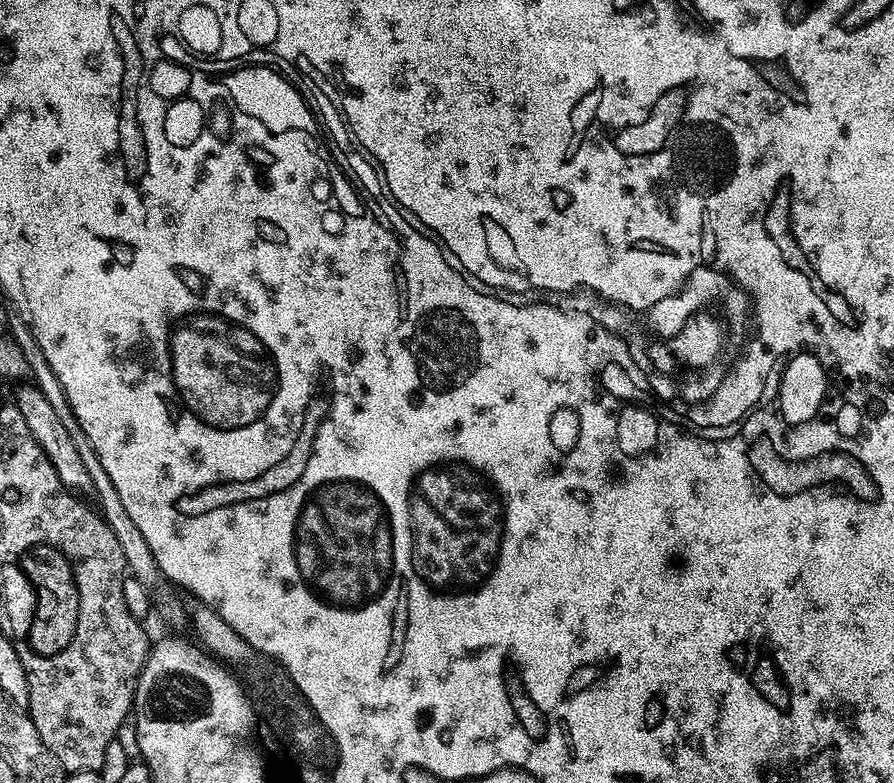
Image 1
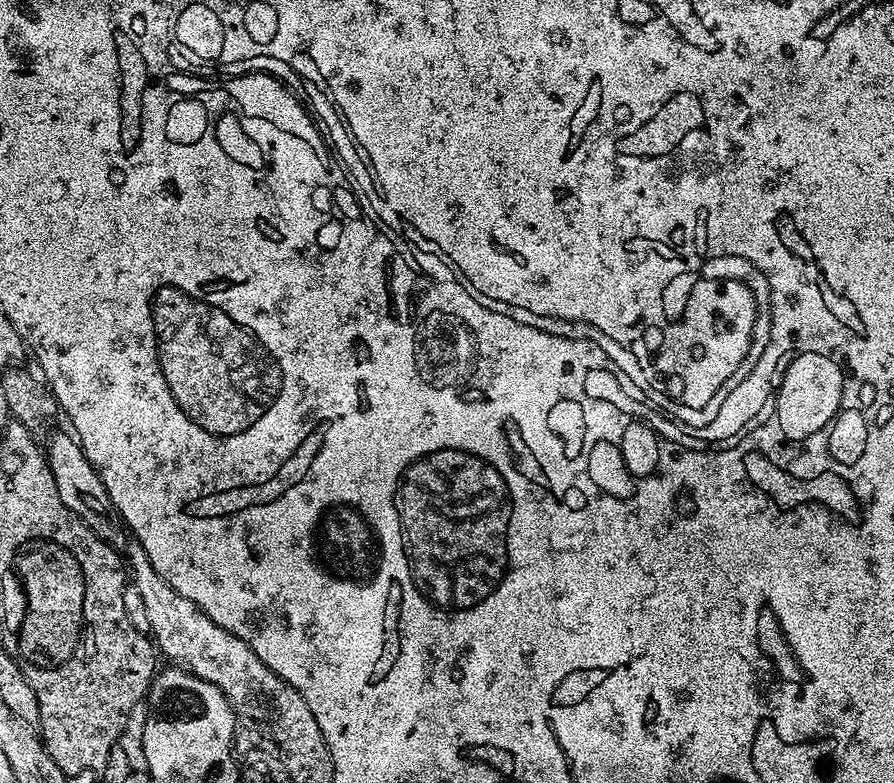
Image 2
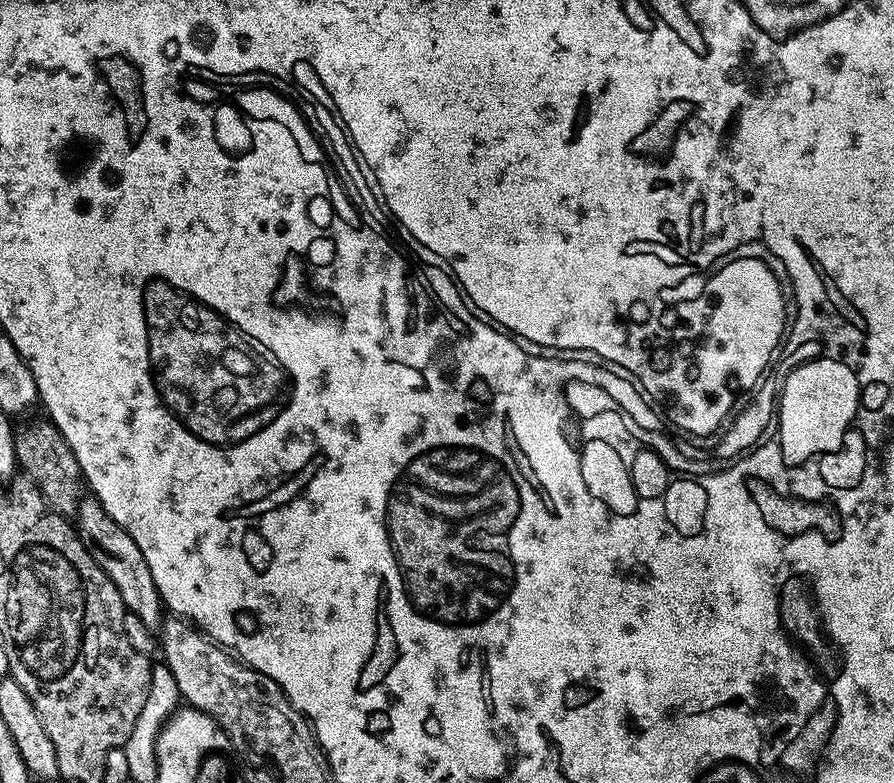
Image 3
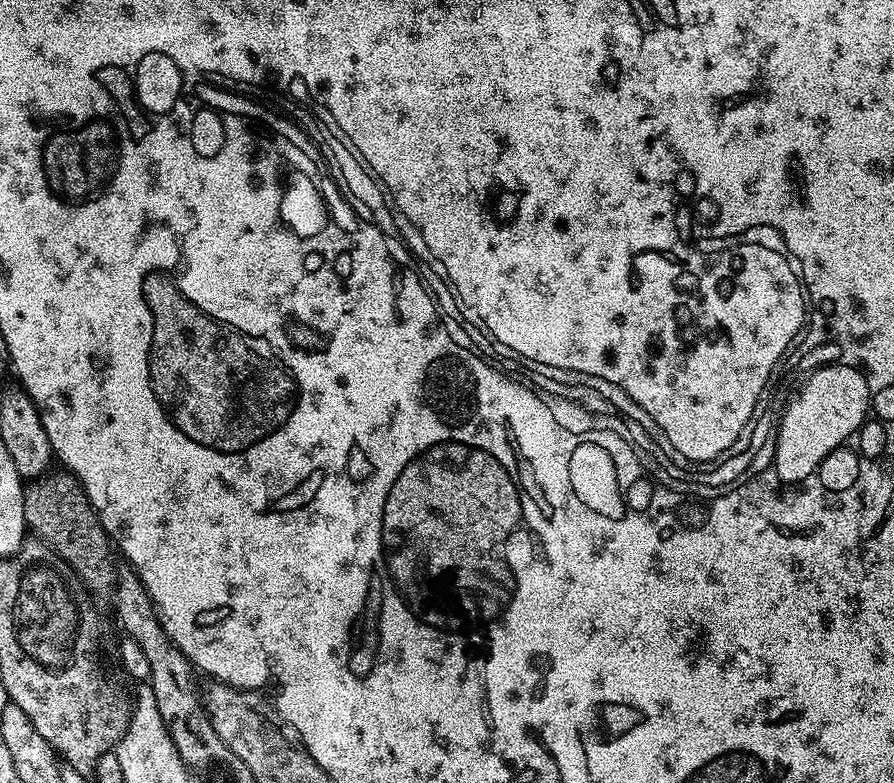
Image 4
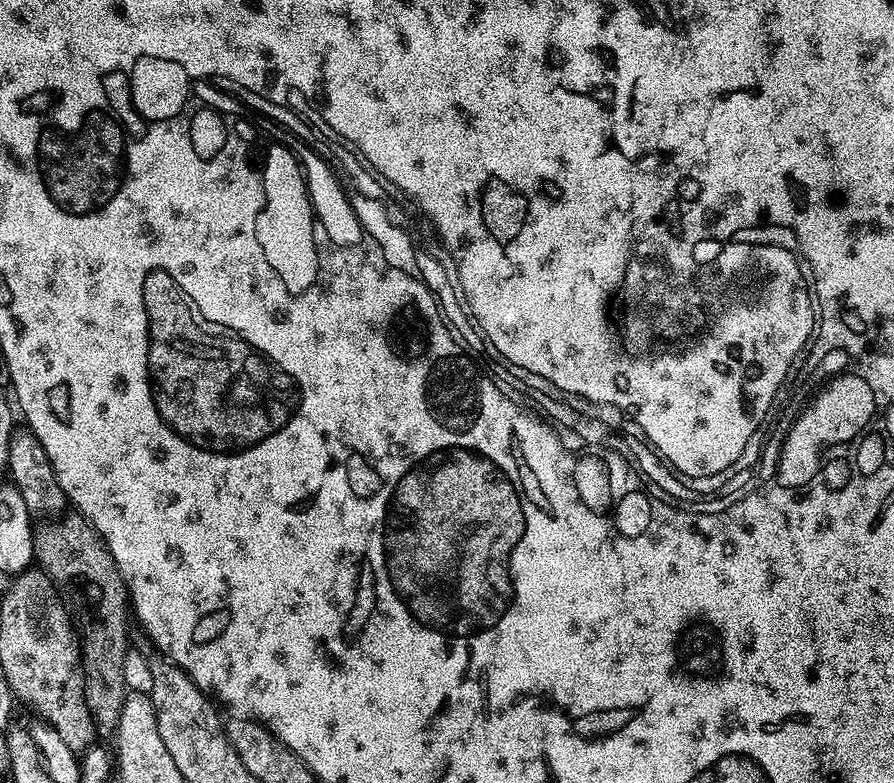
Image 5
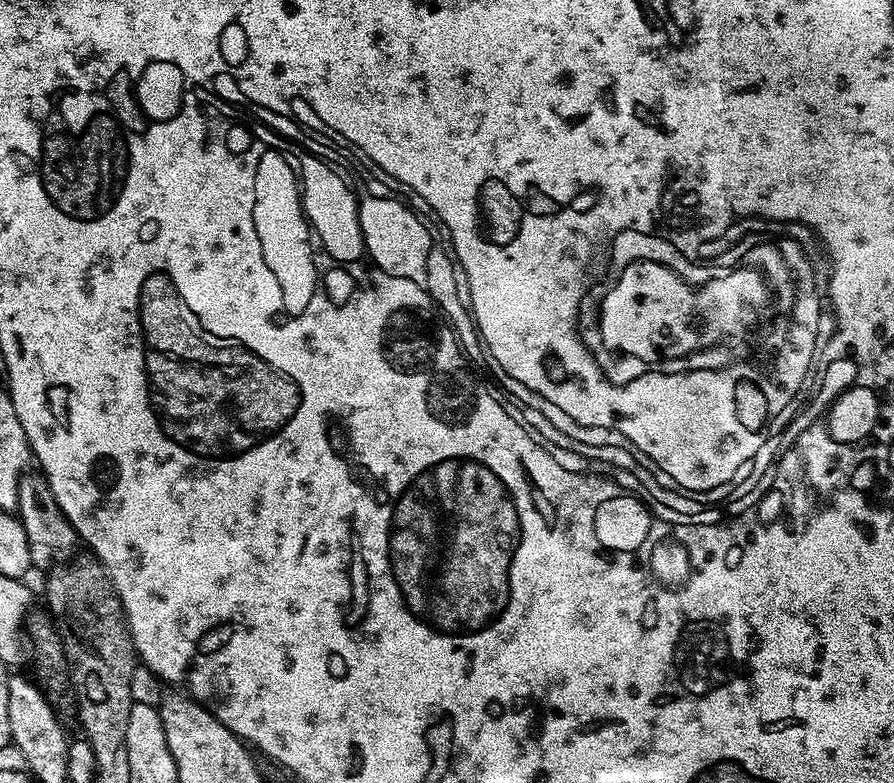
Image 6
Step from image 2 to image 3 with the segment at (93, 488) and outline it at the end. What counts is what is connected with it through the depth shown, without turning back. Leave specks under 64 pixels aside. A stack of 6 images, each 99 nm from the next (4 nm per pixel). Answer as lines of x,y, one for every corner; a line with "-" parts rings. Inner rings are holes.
88,494
81,499
79,506
74,513
74,527
88,548
88,553
102,566
102,570
118,586
118,594
122,594
122,602
125,609
138,618
142,618
142,626
149,630
159,629
162,621
165,619
164,601
158,594
158,586
154,586
154,574
150,574
150,566
146,566
146,558
142,558
142,550
138,550
138,542
106,514
106,510
100,505
96,497

